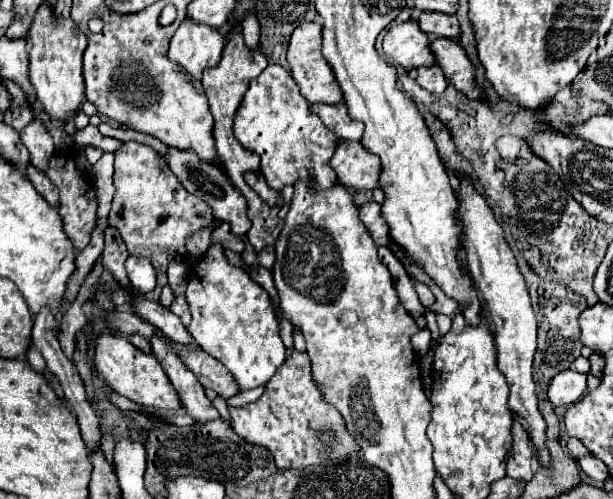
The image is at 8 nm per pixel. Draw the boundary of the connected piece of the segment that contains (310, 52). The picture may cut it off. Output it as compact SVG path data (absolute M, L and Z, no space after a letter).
M304 22L292 32L290 44L288 44L288 64L296 84L300 86L302 96L310 104L340 104L344 100L342 90L334 78L334 72L322 56L322 26L320 24Z

